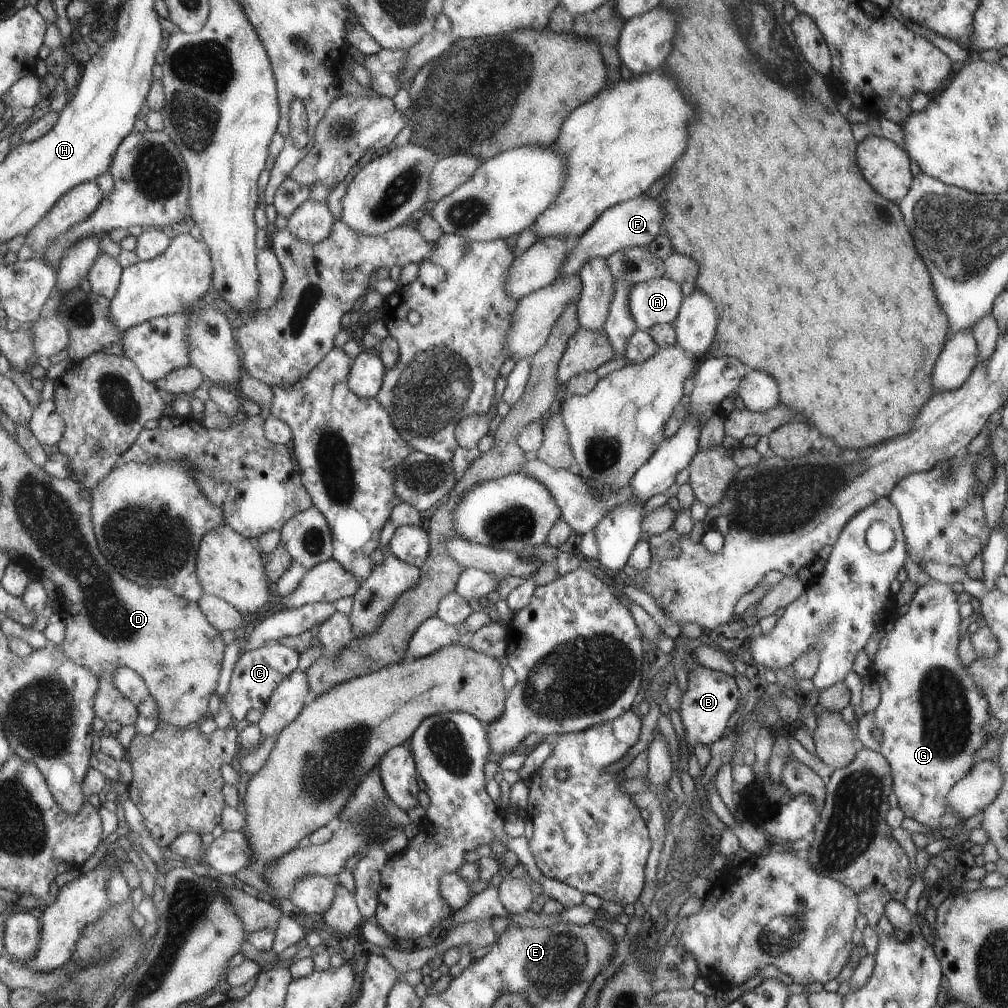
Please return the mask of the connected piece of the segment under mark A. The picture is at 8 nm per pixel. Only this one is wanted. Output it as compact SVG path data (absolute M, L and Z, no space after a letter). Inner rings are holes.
M662 276L631 286L627 294L627 310L636 329L645 331L655 324L675 320L682 300L680 285Z

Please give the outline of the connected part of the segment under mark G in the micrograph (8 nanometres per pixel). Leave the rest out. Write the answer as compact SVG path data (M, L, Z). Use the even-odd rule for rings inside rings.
M930 579L924 586L919 586L908 604L907 612L895 618L893 628L881 636L869 672L881 690L879 704L873 712L867 712L859 718L856 732L860 747L880 753L888 761L897 807L905 817L923 824L925 828L931 828L933 834L924 834L930 841L939 838L949 840L953 834L961 832L959 824L962 825L963 820L949 812L948 793L972 771L975 763L972 756L986 744L983 726L991 715L980 686L975 684L968 669L963 668L957 660L955 648L959 642L959 604L955 602L950 585ZM877 729L879 738L873 736Z

